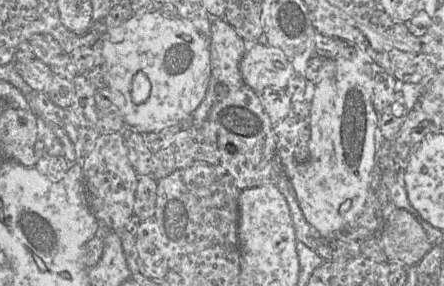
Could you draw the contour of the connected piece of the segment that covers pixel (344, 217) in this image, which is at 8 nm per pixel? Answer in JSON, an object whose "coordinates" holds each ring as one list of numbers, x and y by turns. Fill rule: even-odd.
{"coordinates":[[354,47,353,58,336,59,334,75,332,77,325,78,316,84,314,96,310,102,310,140,308,159,305,162,298,162,287,150,284,148,279,148,278,146,278,159,282,167,282,172,288,178,291,189,293,189,295,192,296,200,304,215,304,218,306,219,307,223,313,227,321,237,324,238,334,238,335,232,341,232,341,229,343,229,350,221,352,221,354,216,362,210,370,189,371,173,375,164,376,154,378,152,376,145,376,131,379,127,379,114,373,107,373,86,375,74,378,72,378,70,384,69,379,69,379,67,374,64,372,59,366,53,362,53,361,50,355,50,355,48,357,47]]}

